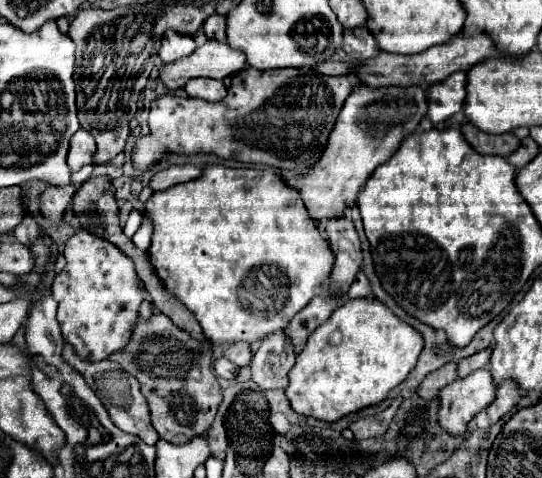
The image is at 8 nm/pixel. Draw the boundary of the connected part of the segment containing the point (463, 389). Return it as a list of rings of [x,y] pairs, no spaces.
[[[477,369],[471,375],[467,375],[465,379],[455,379],[453,383],[445,385],[439,391],[439,413],[437,413],[437,423],[443,431],[447,431],[449,435],[463,435],[467,431],[469,421],[483,411],[491,401],[495,399],[495,383],[491,379],[491,375],[487,373],[487,369]]]

